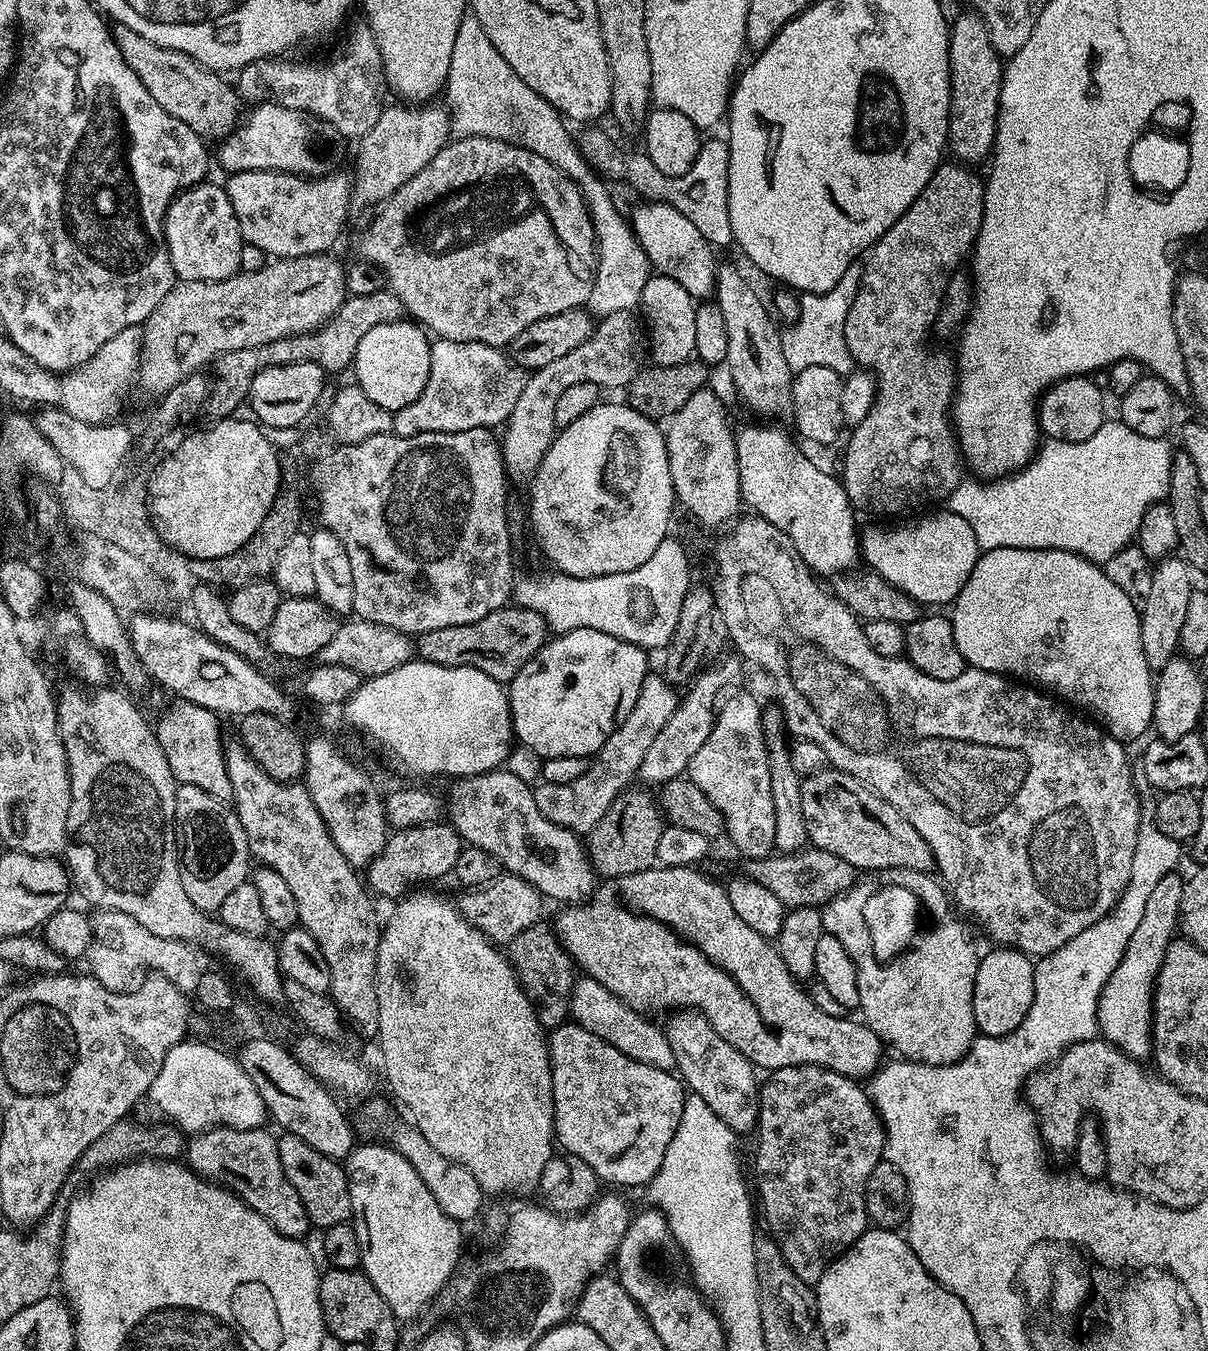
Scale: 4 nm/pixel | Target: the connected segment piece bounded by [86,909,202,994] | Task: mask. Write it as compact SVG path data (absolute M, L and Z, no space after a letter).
M101 909L95 915L91 917L92 944L88 947L86 961L88 960L89 966L92 967L89 968L91 975L101 984L115 989L116 975L119 972L124 972L127 968L132 972L138 971L139 968L149 968L147 970L149 973L165 976L183 992L195 993L202 965L200 965L201 953L193 945L184 940L158 938L158 934L150 934L150 930L142 926L142 922L134 922L130 914L122 914L121 911Z

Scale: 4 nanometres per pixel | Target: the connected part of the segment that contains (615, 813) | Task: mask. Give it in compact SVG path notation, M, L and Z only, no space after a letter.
M644 786L629 787L612 803L610 810L602 814L602 822L598 822L598 826L587 833L588 858L592 861L592 869L596 871L597 877L638 874L657 863L658 838L662 838L666 821L657 797L648 792L651 791Z

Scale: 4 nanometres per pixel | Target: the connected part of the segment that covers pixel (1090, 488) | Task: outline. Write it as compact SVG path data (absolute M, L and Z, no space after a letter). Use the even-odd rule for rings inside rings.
M1108 418L1086 441L1045 439L1037 447L1028 467L1019 472L989 479L992 480L989 484L961 479L960 485L948 495L946 508L958 514L958 518L966 518L966 522L970 522L970 530L974 530L974 538L984 552L999 548L1053 548L1073 552L1091 560L1093 564L1104 566L1138 536L1132 528L1108 528L1108 520L1104 520L1104 512L1108 512L1108 508L1104 508L1104 500L1112 500L1112 496L1148 496L1148 500L1155 504L1167 501L1170 466L1174 455L1174 448L1168 442L1162 436L1146 438L1142 434L1134 434L1134 430L1121 424L1119 419ZM1052 500L1056 500L1056 504L1068 504L1068 500L1072 500L1072 504L1076 504L1072 512L1088 512L1092 520L1064 520L1064 512L1068 512L1068 508L1052 508Z

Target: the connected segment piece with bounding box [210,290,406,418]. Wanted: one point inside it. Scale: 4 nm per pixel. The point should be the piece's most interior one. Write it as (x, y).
(331, 347)

